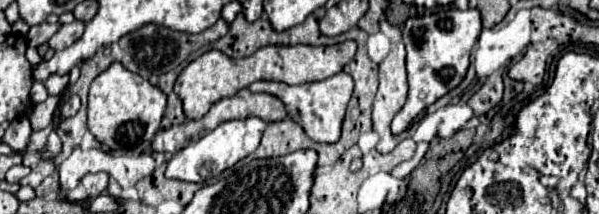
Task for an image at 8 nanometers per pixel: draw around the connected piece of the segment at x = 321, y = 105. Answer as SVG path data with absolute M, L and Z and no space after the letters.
M338 72L332 78L312 82L312 98L310 98L310 84L290 86L284 82L254 82L254 84L250 84L250 90L252 92L268 92L268 94L278 96L284 102L288 116L292 120L296 120L314 142L338 142L344 112L346 112L348 100L350 100L352 90L354 90L354 80L346 72Z

